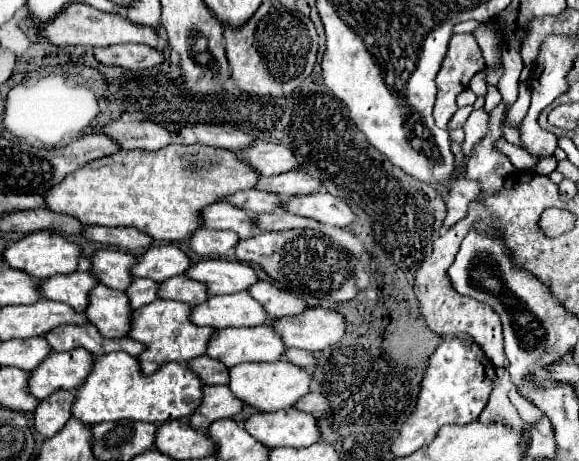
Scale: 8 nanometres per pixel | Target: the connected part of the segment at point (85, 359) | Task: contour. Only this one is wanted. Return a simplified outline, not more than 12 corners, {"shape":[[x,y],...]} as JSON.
{"shape":[[84,348],[48,354],[28,374],[28,390],[44,400],[74,390],[92,368]]}

